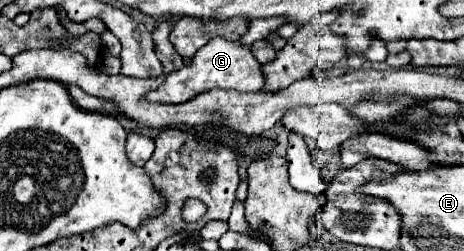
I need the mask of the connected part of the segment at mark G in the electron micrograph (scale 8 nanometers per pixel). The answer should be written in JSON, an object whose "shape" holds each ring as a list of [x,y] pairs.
{"shape":[[[213,37],[207,45],[199,49],[199,53],[191,59],[189,65],[183,65],[179,71],[173,71],[157,91],[151,91],[147,95],[147,99],[155,103],[183,103],[215,87],[235,91],[263,91],[263,85],[265,77],[261,71],[261,63],[253,57],[251,47],[223,37]]]}

